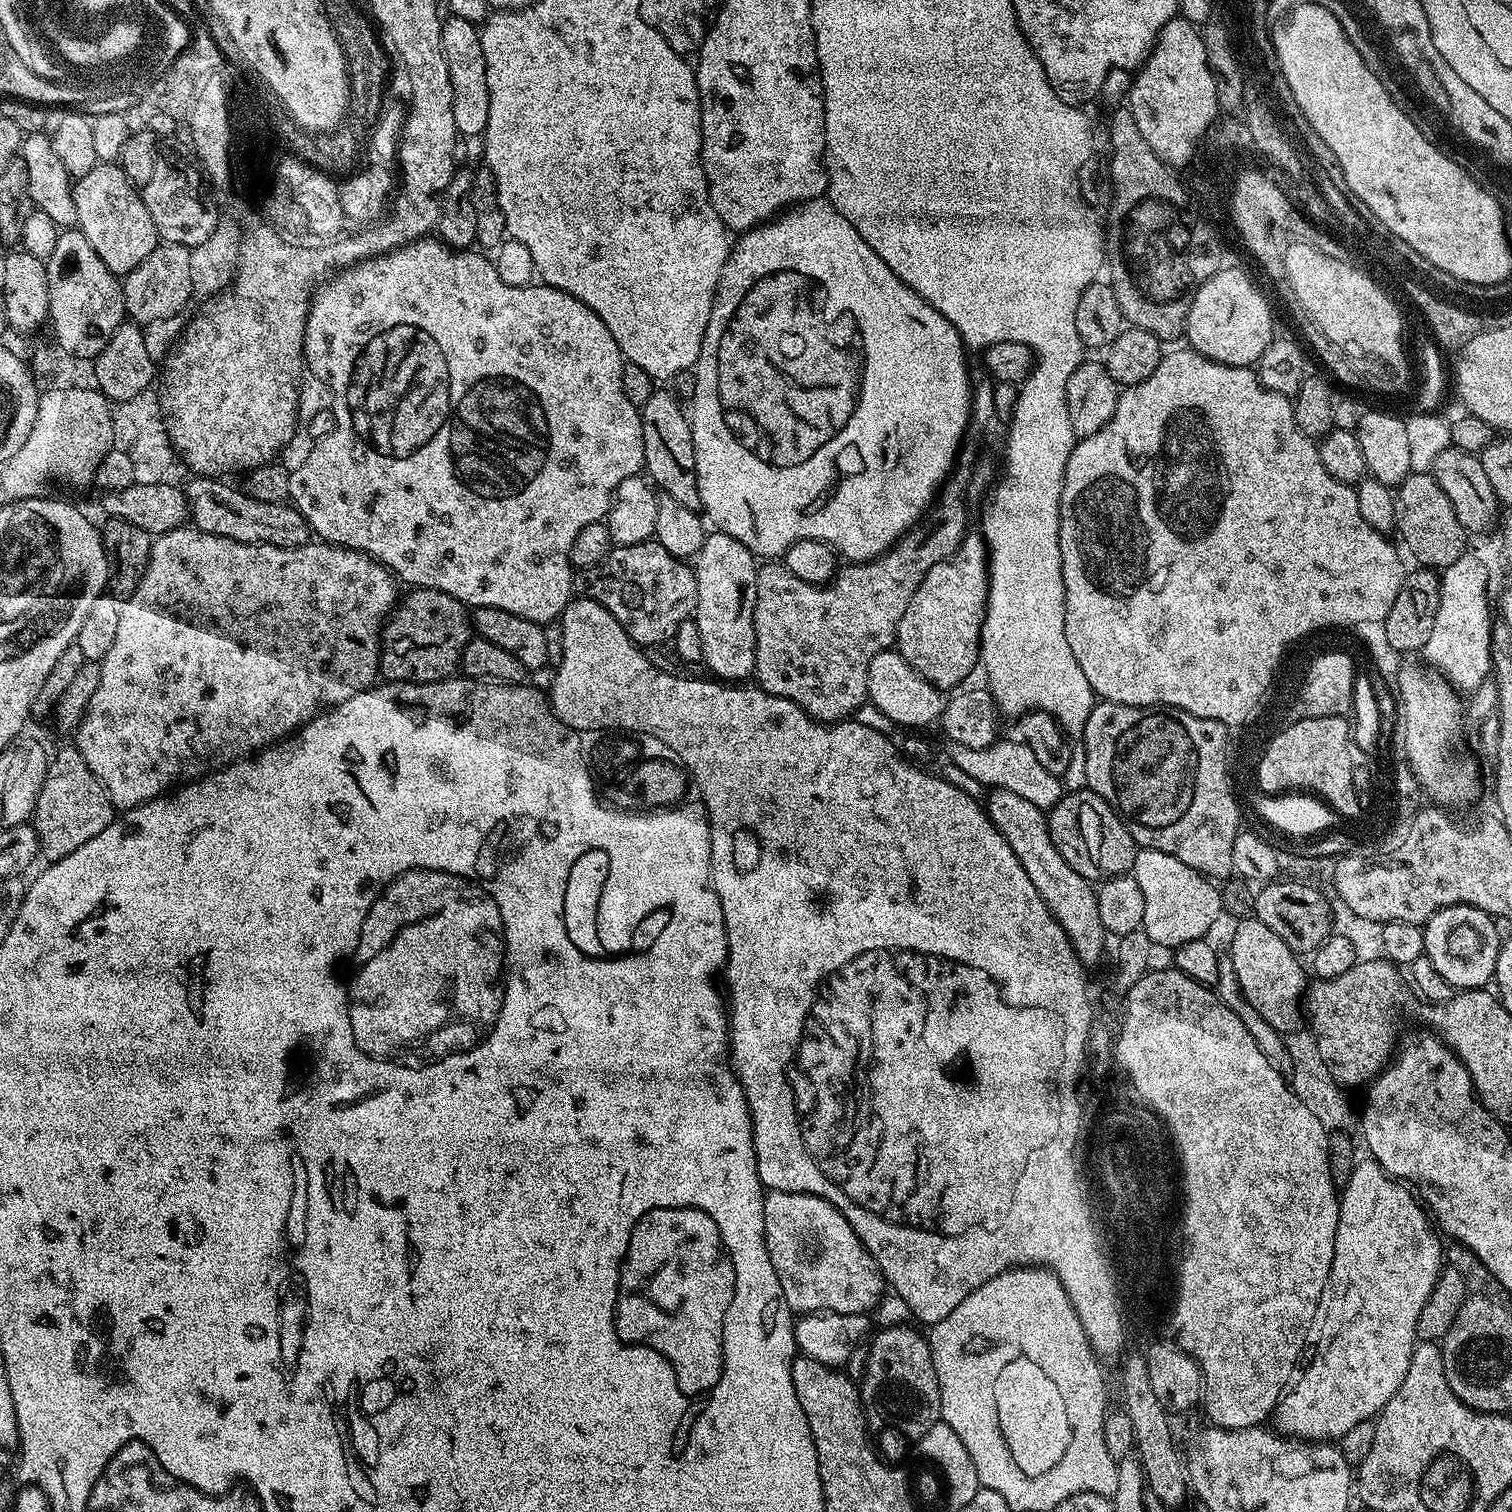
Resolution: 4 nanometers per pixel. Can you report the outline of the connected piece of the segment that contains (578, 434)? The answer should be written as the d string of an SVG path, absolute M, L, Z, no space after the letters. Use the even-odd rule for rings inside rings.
M423 238L412 243L404 244L392 252L383 252L380 256L372 259L360 260L352 267L343 269L339 274L333 275L327 282L321 283L312 294L308 317L304 323L304 354L303 363L328 387L332 395L330 407L336 414L336 428L330 435L315 441L311 446L312 453L301 462L295 469L289 471L288 481L290 490L288 500L293 508L297 508L306 518L309 529L316 532L325 544L337 544L343 548L353 548L356 552L364 552L368 556L380 561L389 572L393 573L397 581L405 580L412 588L429 588L430 590L442 590L442 594L450 594L454 598L467 604L469 609L497 608L498 610L510 610L510 614L518 614L518 618L526 618L535 624L549 625L559 621L564 608L574 598L572 592L572 575L574 569L568 561L570 550L574 546L574 538L586 526L601 523L607 517L612 507L612 500L618 486L624 479L637 475L644 466L644 443L642 442L642 422L640 410L632 405L630 398L626 398L626 390L622 390L622 370L625 366L625 358L620 352L618 342L614 342L614 334L606 330L606 322L594 314L578 298L566 294L561 288L552 288L543 282L533 283L526 288L506 286L498 276L498 271L491 259L488 260L476 250L453 250L439 238Z

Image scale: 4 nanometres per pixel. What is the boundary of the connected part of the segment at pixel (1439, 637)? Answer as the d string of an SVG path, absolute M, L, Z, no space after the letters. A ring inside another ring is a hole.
M1473 554L1458 558L1458 562L1450 562L1450 566L1439 573L1440 601L1438 614L1434 617L1434 631L1430 633L1430 642L1422 649L1425 661L1441 676L1448 679L1453 688L1464 694L1471 694L1484 680L1489 679L1492 666L1492 608L1488 605L1488 568Z

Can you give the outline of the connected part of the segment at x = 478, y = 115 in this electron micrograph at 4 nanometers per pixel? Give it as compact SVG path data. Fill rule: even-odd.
M449 15L440 25L440 45L446 58L446 70L450 70L456 131L461 137L483 137L486 118L490 118L490 90L486 86L486 58L482 54L480 28Z

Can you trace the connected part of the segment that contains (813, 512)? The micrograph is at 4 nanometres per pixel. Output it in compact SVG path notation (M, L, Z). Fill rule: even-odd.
M827 199L810 200L807 204L793 206L783 214L761 224L759 228L751 228L749 232L743 233L737 240L740 241L737 244L735 241L734 247L729 251L728 261L722 270L720 281L716 287L716 297L710 314L710 322L706 322L706 334L702 338L702 350L696 359L694 369L696 381L692 384L690 419L692 422L692 437L694 438L694 462L696 463L696 477L698 478L698 494L700 495L700 507L703 515L715 531L730 534L730 538L738 538L738 542L742 542L742 546L750 549L753 556L757 558L780 558L798 542L816 540L820 544L828 545L829 549L837 550L836 548L840 548L841 553L839 552L839 555L841 557L844 555L843 559L853 564L864 564L867 560L878 560L882 553L888 552L894 544L903 540L905 534L911 528L921 523L922 517L932 507L940 489L944 486L945 480L948 479L958 463L960 449L966 440L964 431L967 430L968 424L970 425L972 415L973 385L968 384L968 360L964 357L964 352L966 353L964 339L961 338L958 330L945 316L938 314L938 310L934 310L934 306L930 306L921 296L914 294L914 290L910 290L910 286L903 284L892 273L890 266L886 266L886 262L882 262L882 258L878 258L878 254L874 254L874 250L870 250L870 246L866 246L862 234L858 234L858 230L854 230L851 222ZM895 436L897 464L888 464L892 460L892 439Z

